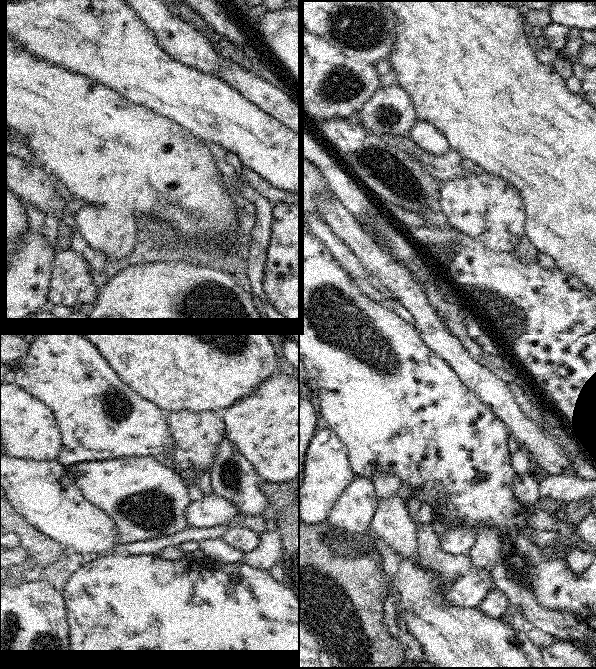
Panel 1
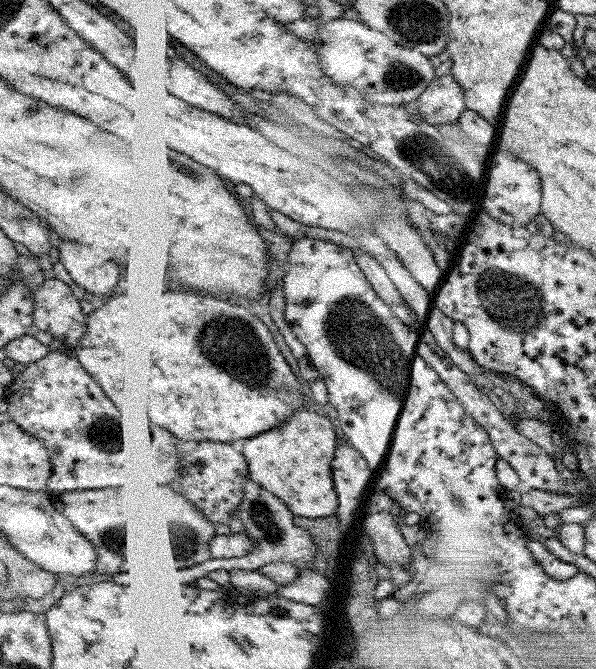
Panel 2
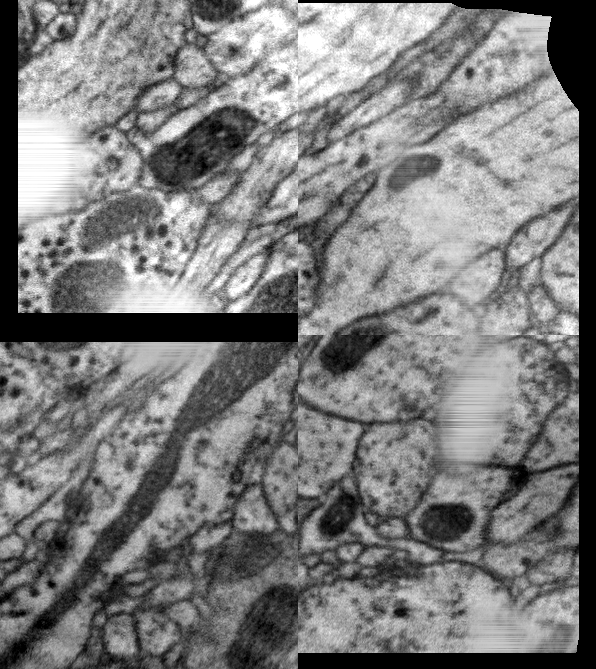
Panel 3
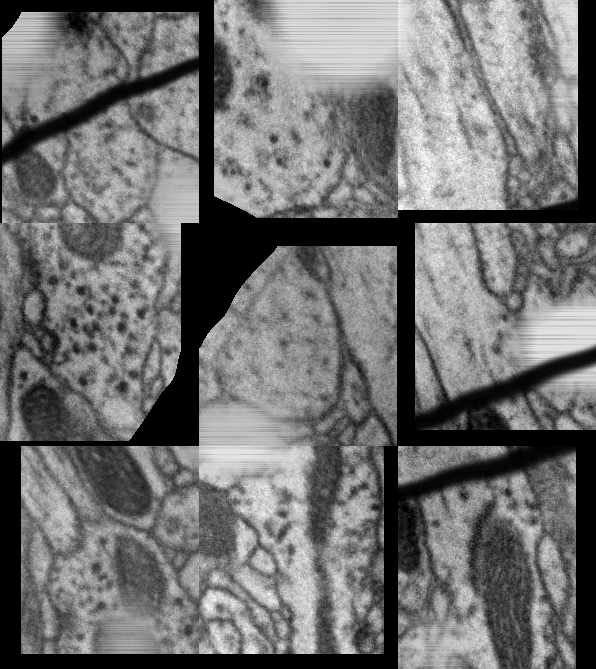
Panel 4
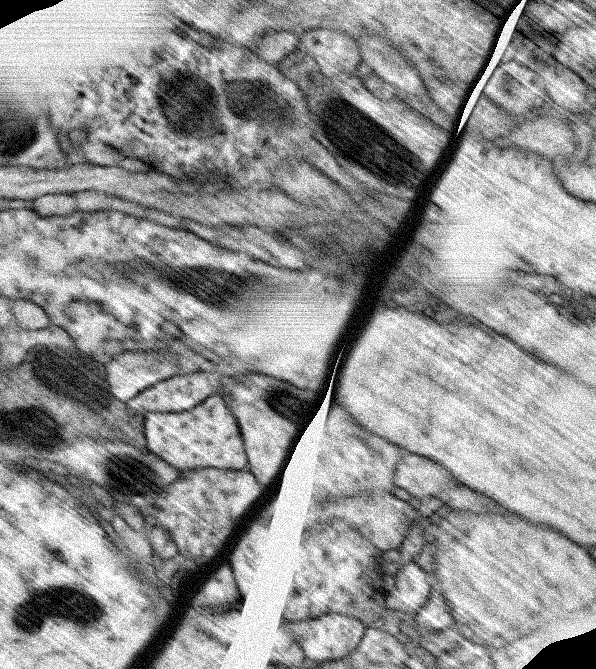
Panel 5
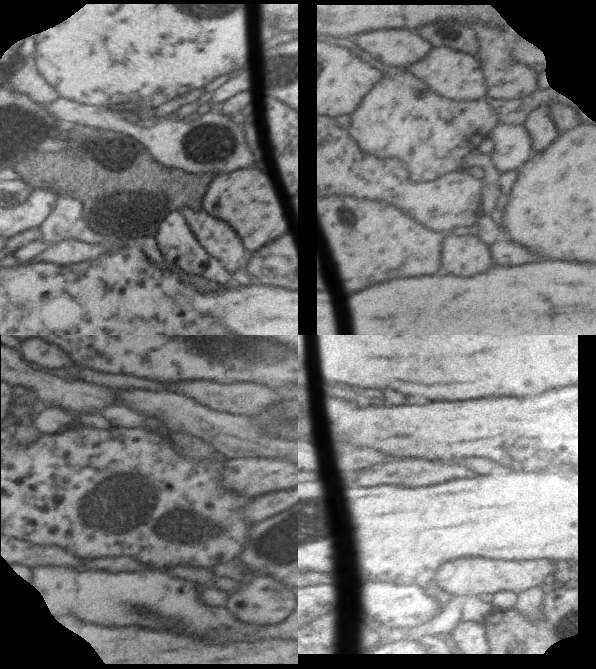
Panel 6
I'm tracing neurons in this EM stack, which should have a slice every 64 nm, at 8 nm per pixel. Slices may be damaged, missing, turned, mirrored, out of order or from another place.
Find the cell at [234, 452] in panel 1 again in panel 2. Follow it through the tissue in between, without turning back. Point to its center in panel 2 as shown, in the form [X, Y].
[267, 519]

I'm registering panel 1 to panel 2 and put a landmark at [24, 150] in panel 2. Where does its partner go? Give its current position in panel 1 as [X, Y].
[54, 118]

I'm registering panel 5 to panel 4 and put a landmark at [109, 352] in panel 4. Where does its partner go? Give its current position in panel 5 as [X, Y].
[78, 78]

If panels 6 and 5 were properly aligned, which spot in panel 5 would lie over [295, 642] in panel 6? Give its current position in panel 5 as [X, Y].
[373, 22]

